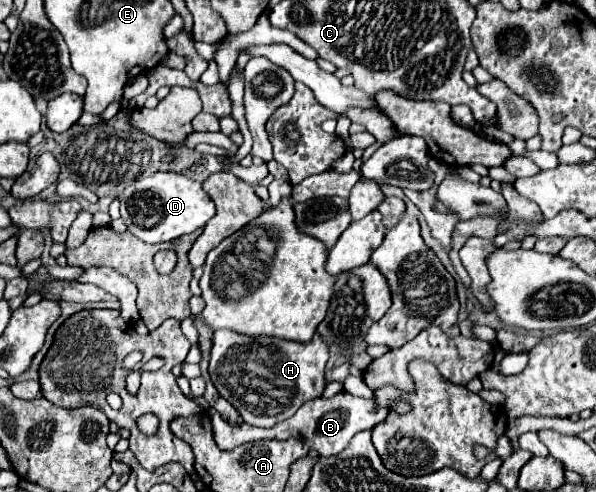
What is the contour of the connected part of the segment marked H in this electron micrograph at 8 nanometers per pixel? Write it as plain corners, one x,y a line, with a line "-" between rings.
215,331
211,339
209,377
223,399
227,399
245,423
275,427
291,417
305,401
323,395
329,345
315,335
309,343
283,341
275,337
239,337
231,331

